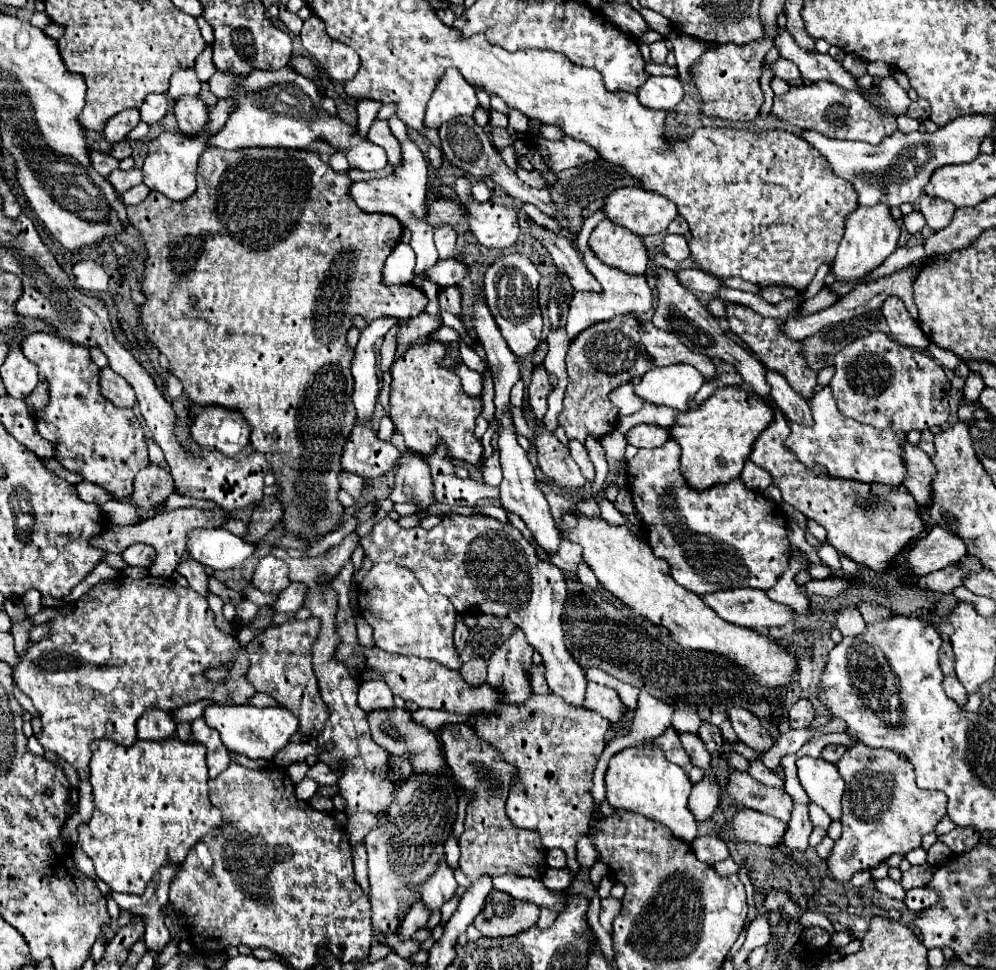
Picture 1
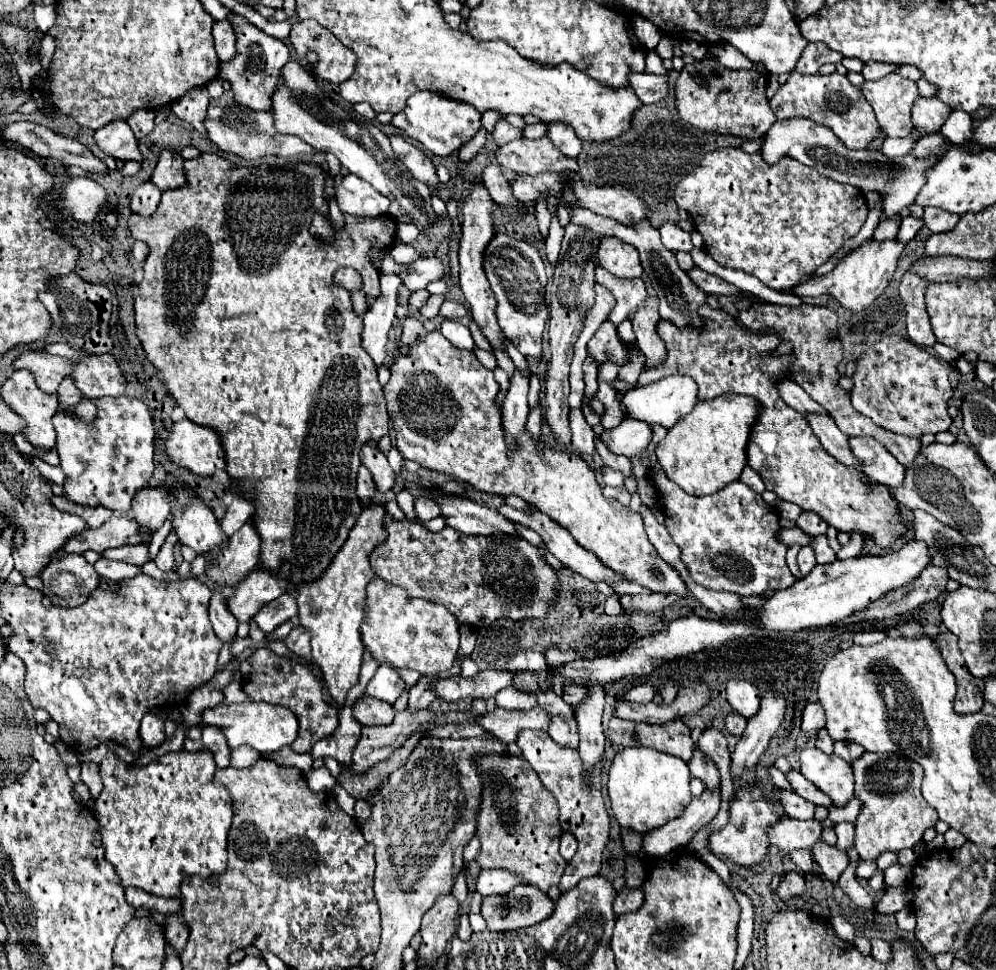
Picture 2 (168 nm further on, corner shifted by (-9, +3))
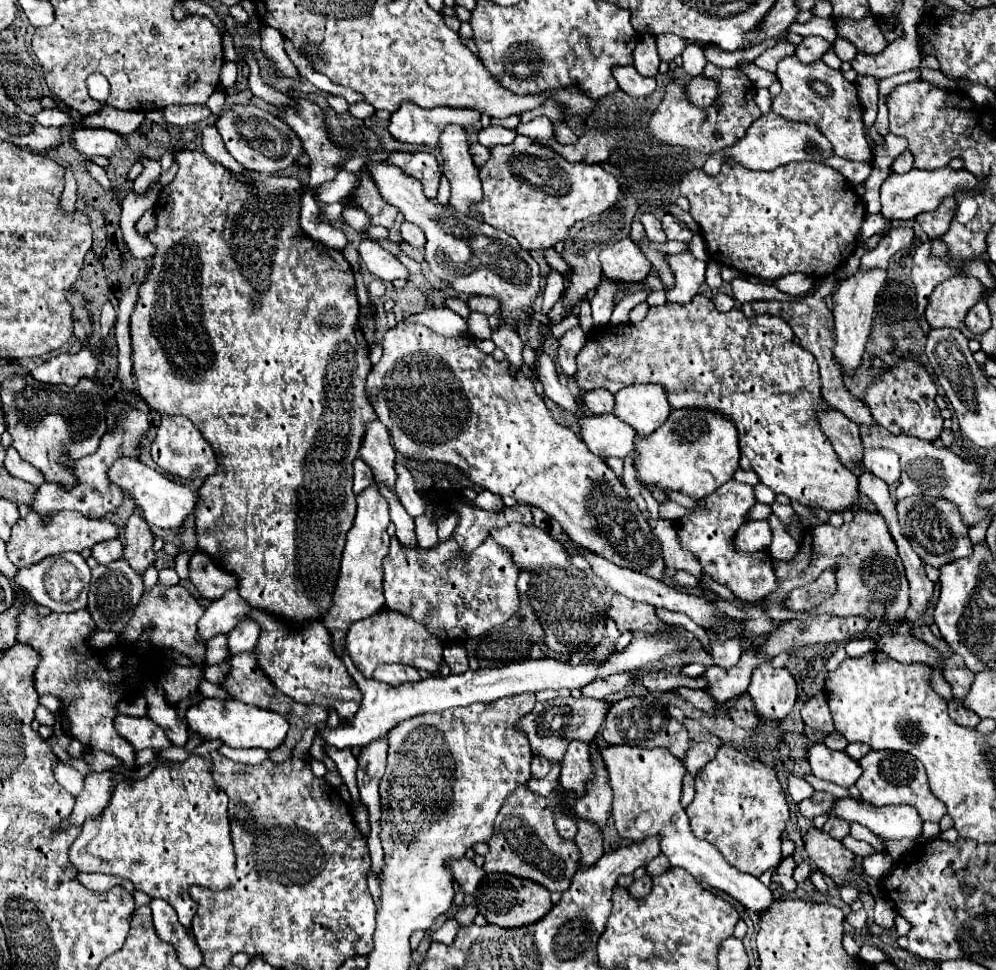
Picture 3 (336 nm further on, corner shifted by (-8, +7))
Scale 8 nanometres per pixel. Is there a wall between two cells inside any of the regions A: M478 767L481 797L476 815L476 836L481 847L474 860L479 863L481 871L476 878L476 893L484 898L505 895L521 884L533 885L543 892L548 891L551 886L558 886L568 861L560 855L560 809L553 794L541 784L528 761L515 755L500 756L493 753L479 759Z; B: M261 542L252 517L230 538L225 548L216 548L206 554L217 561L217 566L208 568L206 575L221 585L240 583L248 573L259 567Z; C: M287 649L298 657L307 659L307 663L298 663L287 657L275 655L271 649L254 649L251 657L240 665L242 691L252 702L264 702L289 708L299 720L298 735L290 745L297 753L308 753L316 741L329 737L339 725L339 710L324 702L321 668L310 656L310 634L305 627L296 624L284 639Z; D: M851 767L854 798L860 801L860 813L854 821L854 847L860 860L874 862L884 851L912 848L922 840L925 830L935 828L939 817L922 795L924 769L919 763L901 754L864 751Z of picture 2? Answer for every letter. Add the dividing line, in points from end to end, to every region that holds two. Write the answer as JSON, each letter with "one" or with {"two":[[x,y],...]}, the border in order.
{"A":{"two":[[481,870],[506,868],[519,875],[524,883]]},"B":"one","C":"one","D":"one"}

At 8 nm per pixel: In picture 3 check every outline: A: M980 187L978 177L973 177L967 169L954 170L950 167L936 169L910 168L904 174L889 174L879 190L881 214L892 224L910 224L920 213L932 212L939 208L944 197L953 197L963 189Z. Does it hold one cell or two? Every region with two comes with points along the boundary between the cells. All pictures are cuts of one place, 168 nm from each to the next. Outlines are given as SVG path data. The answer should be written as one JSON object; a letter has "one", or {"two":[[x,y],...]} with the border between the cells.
{"A":"one"}

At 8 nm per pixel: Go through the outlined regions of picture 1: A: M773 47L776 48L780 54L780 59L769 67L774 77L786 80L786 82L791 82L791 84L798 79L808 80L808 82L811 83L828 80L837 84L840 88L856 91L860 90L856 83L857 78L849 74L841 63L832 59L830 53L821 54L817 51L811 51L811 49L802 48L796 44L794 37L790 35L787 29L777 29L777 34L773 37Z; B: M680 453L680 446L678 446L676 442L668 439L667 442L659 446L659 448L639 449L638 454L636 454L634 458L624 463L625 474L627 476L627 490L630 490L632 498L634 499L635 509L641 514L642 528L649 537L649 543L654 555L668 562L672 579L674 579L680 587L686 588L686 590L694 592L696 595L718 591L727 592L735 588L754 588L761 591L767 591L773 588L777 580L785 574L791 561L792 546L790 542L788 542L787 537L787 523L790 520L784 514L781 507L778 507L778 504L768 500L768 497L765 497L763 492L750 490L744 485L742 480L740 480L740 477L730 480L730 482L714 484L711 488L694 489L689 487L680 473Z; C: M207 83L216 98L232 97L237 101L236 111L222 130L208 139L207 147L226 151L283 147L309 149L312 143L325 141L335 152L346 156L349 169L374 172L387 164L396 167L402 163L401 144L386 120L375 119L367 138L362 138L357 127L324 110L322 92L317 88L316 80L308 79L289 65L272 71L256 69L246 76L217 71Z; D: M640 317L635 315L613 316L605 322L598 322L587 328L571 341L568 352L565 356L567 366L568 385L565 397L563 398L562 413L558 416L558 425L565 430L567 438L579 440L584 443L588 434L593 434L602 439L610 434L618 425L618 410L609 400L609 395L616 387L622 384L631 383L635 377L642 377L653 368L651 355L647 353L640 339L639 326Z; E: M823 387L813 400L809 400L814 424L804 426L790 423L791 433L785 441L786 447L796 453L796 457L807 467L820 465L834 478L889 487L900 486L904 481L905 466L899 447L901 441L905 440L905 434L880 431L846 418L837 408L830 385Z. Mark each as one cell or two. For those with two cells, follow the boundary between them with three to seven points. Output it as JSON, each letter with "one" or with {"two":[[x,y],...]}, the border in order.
{"A":{"two":[[780,59],[789,59],[796,66],[801,78]]},"B":"one","C":{"two":[[366,139],[379,145],[384,150],[388,163]]},"D":"one","E":"one"}

